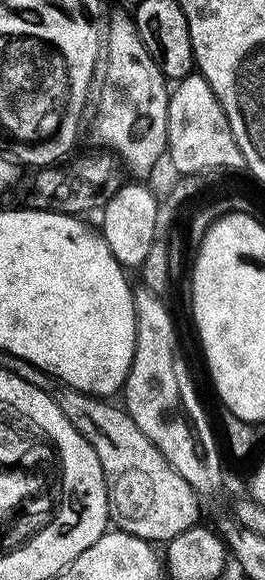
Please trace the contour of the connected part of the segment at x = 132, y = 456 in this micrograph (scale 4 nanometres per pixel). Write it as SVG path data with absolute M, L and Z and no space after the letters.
M28 366L22 375L25 381L47 393L47 397L59 405L67 421L71 421L71 425L87 437L91 449L99 453L99 465L103 465L103 473L107 477L109 518L116 530L154 545L168 545L175 537L202 522L202 497L163 457L163 453L159 453L147 433L135 425L124 406L117 404L116 407L113 404L116 402L96 399L79 389L71 389L71 385L51 377L51 373L38 367Z

